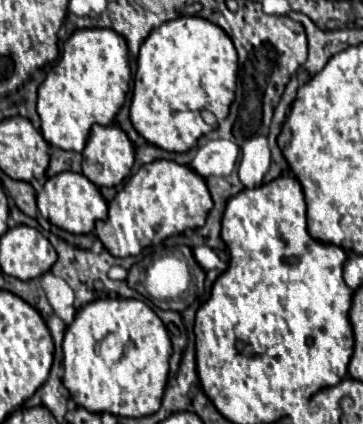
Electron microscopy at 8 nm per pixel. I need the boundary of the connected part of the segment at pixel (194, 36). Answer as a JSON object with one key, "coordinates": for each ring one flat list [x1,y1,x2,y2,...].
{"coordinates":[[182,16,164,22,142,44,134,78,130,120,148,144,166,152,188,152,196,140,214,126,202,120,202,110,210,110,220,124,236,96,238,54,222,28,196,18]]}

